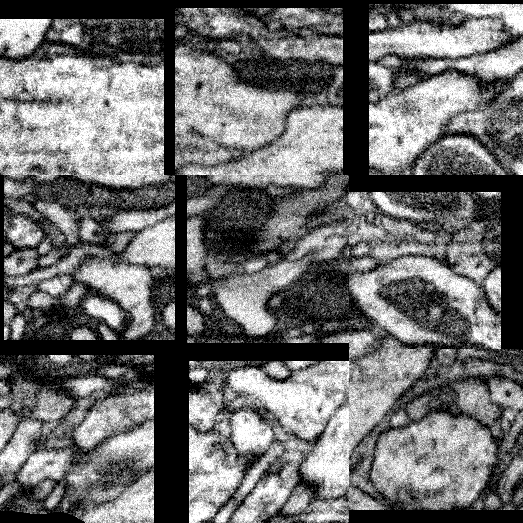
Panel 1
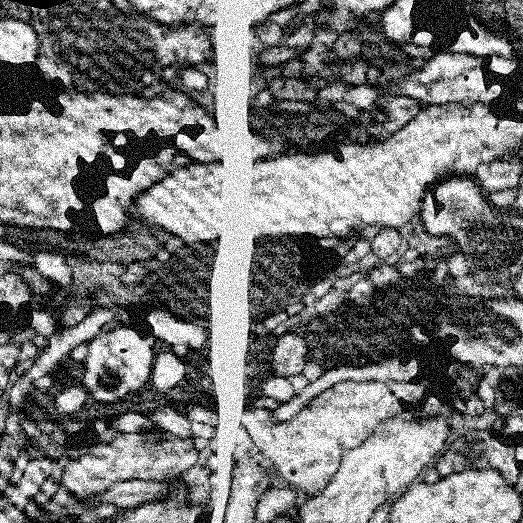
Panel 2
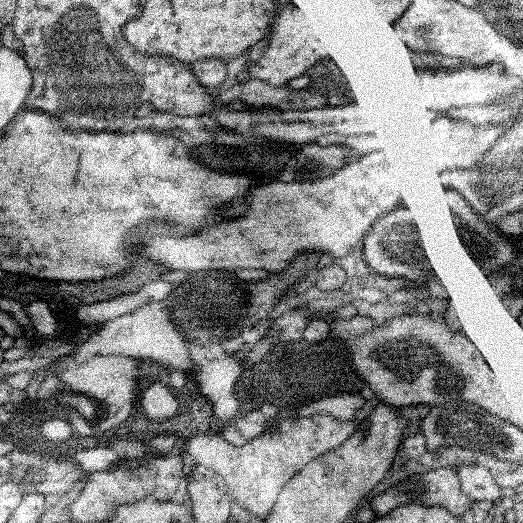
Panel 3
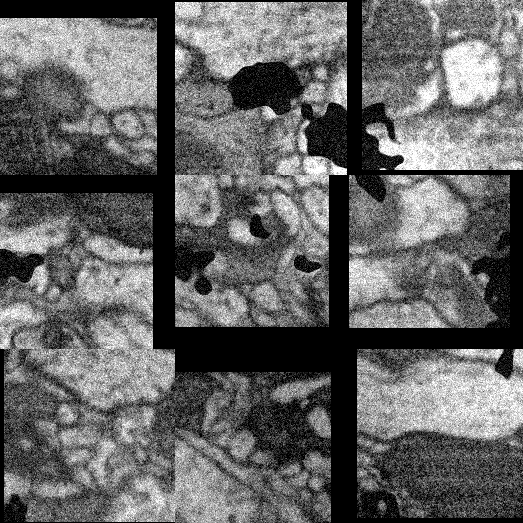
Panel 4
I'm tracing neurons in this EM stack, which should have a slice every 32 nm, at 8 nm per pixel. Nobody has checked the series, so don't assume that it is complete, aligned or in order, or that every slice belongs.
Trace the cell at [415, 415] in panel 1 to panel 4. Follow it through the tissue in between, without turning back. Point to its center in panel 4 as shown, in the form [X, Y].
[53, 339]

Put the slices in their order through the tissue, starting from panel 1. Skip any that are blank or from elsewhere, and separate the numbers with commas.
1, 3, 2, 4

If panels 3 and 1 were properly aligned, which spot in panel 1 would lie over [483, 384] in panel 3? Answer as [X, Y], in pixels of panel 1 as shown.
[488, 326]

